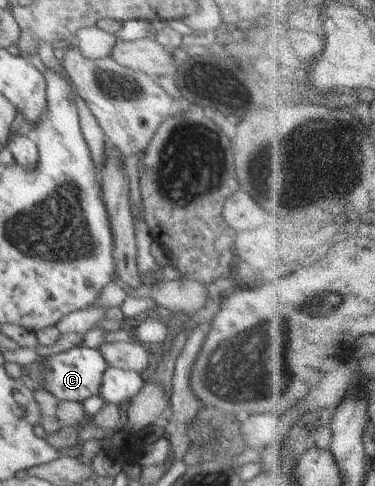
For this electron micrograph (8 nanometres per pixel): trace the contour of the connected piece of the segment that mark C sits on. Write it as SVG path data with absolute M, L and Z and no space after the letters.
M76 346L68 351L53 354L48 356L42 363L39 373L41 374L41 387L37 386L39 389L44 389L48 393L51 393L56 399L60 401L71 401L75 403L82 403L85 399L88 399L94 395L99 395L99 390L101 387L102 377L104 371L107 369L108 365L106 361L102 358L102 355L96 349L90 349L90 347L79 347Z

